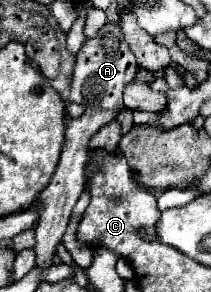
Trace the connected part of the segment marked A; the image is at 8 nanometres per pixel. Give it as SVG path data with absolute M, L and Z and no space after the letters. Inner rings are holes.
M106 23L96 39L88 39L80 53L76 55L76 65L74 65L74 75L72 75L72 85L70 85L70 103L80 103L84 105L84 115L80 115L74 121L68 121L66 127L66 141L62 145L62 155L60 163L56 167L56 173L50 179L50 185L38 195L38 203L32 207L38 211L40 221L36 225L36 267L48 269L52 265L54 249L58 243L62 243L62 235L68 227L70 213L84 189L84 167L88 163L88 139L104 125L112 123L116 115L124 109L122 103L122 89L126 83L130 83L136 77L138 63L134 53L124 41L124 35L116 25Z

